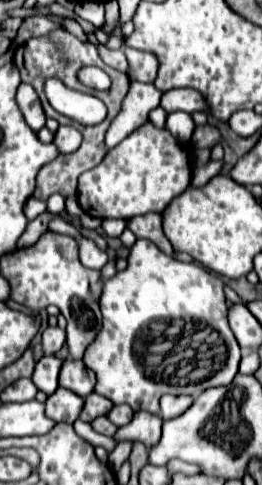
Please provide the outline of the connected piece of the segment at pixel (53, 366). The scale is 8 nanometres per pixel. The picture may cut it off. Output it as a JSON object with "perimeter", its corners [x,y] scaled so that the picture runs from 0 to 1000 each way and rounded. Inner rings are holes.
{"perimeter":[[[160,736],[137,748],[137,765],[122,773],[122,786],[137,798],[183,814],[198,814],[221,802],[221,777],[229,777],[237,744],[221,736]]]}

